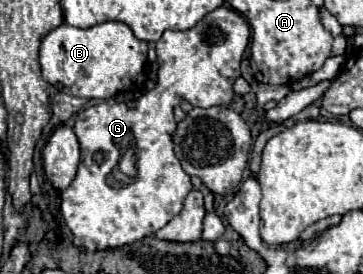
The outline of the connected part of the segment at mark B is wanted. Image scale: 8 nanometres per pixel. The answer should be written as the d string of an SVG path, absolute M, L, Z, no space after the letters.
M105 21L101 25L93 25L89 29L77 29L67 23L61 23L53 31L49 31L39 49L39 61L43 79L51 85L57 85L61 91L85 99L109 99L124 91L142 91L145 85L145 61L147 61L147 43L137 39L133 31L119 21Z

